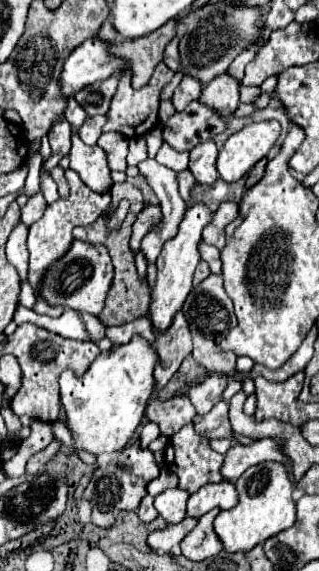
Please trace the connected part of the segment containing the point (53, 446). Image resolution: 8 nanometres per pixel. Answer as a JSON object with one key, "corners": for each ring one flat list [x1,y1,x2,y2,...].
{"corners":[[53,440,47,448,43,448,43,450,37,452,37,454,33,454,33,456,29,458,29,462,27,462,27,474,29,474,29,476,35,476,37,470,43,468,43,466,57,454,57,450,59,450,59,444]]}

